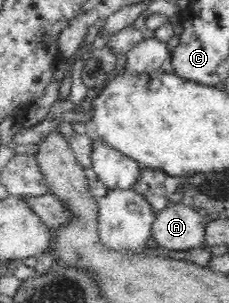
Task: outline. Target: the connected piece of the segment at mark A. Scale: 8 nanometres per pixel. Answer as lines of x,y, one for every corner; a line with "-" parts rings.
172,202
154,216
150,230
151,244
177,253
204,245
205,229
210,221
196,208

